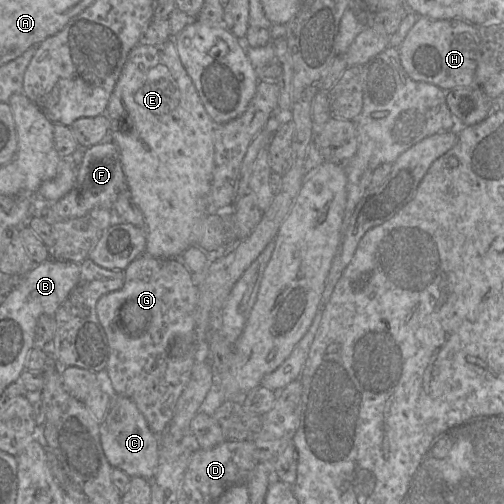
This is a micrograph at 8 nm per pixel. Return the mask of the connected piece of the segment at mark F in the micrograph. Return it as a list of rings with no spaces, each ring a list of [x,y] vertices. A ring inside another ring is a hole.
[[[113,141],[95,144],[85,149],[73,188],[55,202],[34,200],[34,214],[40,214],[49,222],[82,217],[94,208],[112,208],[118,195],[127,188],[118,146]]]

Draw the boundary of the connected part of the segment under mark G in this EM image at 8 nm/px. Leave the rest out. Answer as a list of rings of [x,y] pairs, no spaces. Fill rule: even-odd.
[[[144,251],[124,269],[124,274],[124,285],[101,296],[96,304],[97,316],[109,345],[105,370],[115,394],[132,399],[150,429],[159,435],[173,417],[176,403],[190,379],[196,353],[204,342],[199,340],[195,331],[194,311],[198,289],[193,274],[180,258],[157,258]]]

